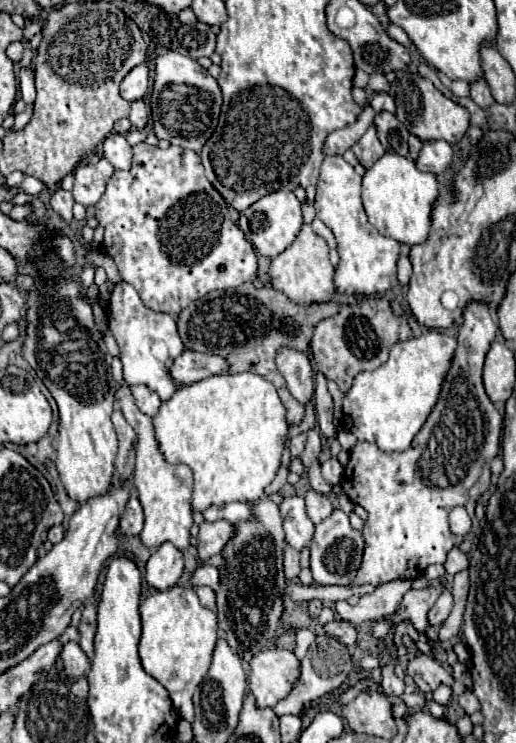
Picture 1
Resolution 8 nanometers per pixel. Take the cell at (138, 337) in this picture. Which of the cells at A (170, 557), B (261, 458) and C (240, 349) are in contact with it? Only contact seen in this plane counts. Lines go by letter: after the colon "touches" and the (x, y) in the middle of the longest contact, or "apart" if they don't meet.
A: apart
B: touches (172, 395)
C: touches (179, 334)

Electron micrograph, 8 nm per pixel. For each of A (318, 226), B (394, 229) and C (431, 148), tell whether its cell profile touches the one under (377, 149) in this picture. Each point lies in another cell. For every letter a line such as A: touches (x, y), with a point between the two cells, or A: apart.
A: apart
B: touches (377, 160)
C: apart

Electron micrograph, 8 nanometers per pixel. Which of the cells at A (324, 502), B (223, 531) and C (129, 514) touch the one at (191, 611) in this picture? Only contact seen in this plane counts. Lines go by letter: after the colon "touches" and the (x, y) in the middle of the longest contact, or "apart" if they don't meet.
A: apart
B: apart
C: apart

